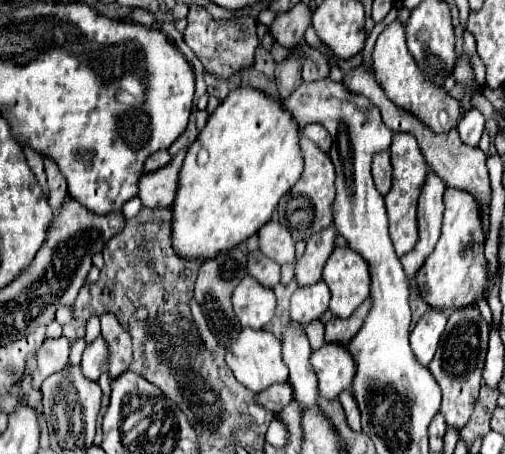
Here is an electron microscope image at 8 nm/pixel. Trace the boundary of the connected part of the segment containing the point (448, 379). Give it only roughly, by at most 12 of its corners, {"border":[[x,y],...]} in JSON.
{"border":[[475,305],[449,315],[429,365],[447,425],[473,413],[489,323]]}

